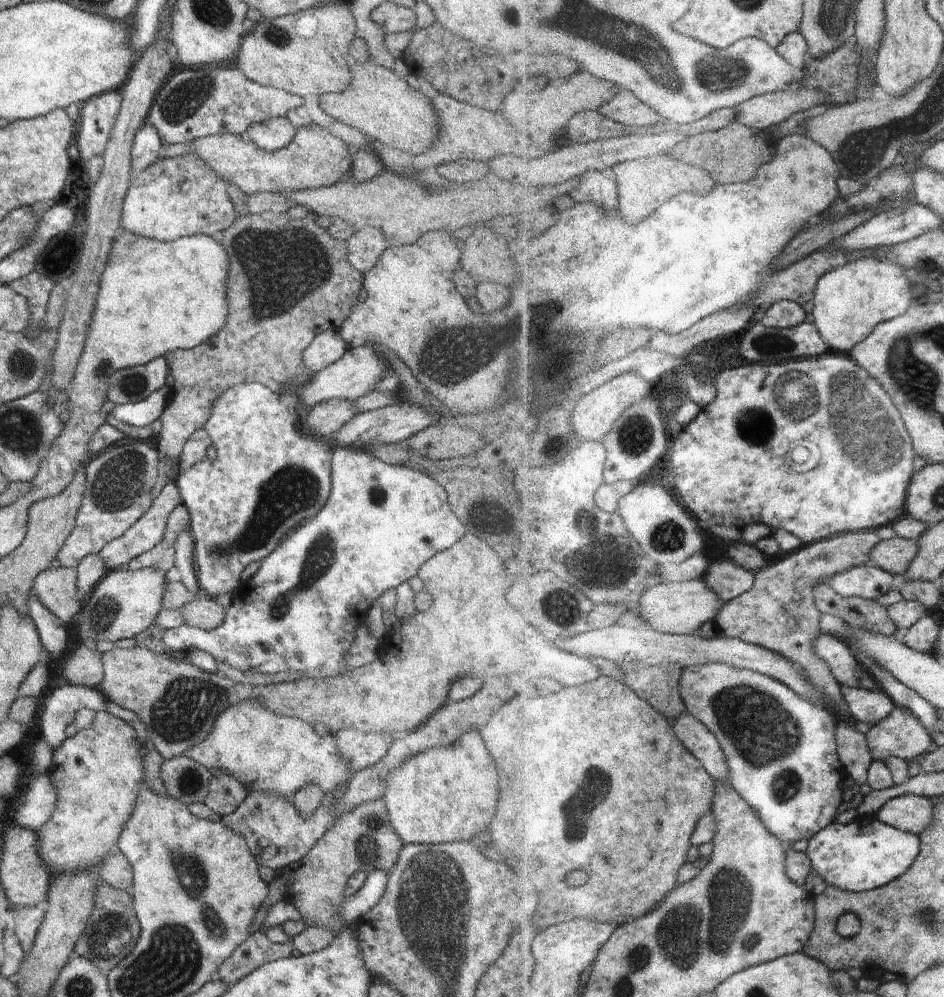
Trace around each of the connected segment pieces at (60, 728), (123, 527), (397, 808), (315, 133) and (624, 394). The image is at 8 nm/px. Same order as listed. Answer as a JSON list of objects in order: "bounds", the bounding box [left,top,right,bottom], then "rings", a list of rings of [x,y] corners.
[{"bounds":[40,683,110,749],"rings":[[[70,683],[54,688],[45,696],[40,712],[40,734],[50,748],[59,749],[72,731],[74,714],[82,707],[92,712],[106,711],[110,700],[100,688],[71,685]]]},{"bounds":[57,439,160,570],"rings":[[[126,439],[121,444],[106,449],[103,453],[93,456],[85,466],[85,498],[75,516],[73,531],[65,540],[64,546],[57,554],[62,567],[76,570],[80,560],[89,554],[99,554],[104,545],[121,537],[151,507],[154,498],[150,490],[156,484],[157,468],[160,452],[148,446],[144,440]]]},{"bounds":[380,732,498,845],"rings":[[[468,732],[452,748],[426,750],[389,772],[387,789],[380,799],[389,812],[394,832],[406,845],[435,845],[470,840],[478,832],[484,832],[496,814],[498,774],[478,732]]]},{"bounds":[190,122,352,196],"rings":[[[316,122],[298,127],[295,131],[295,137],[286,145],[286,148],[268,152],[262,150],[250,139],[242,138],[242,135],[208,135],[197,138],[192,141],[195,150],[190,153],[191,156],[201,158],[222,180],[228,179],[238,188],[241,188],[248,196],[260,193],[282,194],[290,191],[303,191],[329,187],[336,184],[340,177],[348,172],[352,166],[352,155],[350,149],[342,139],[334,136],[326,127]]]},{"bounds":[574,373,652,443],"rings":[[[622,373],[614,377],[611,381],[601,385],[598,390],[593,390],[588,394],[588,396],[584,398],[584,402],[576,408],[574,424],[576,424],[578,434],[580,434],[582,438],[590,440],[590,443],[594,442],[594,440],[596,440],[596,442],[602,440],[602,438],[606,436],[606,432],[612,432],[614,424],[625,414],[625,410],[628,407],[632,407],[634,402],[645,399],[650,392],[652,392],[652,384],[640,377],[638,373]]]}]

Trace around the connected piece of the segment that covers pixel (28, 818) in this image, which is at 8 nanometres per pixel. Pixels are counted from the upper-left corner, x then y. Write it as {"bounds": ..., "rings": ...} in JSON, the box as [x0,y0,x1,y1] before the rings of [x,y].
{"bounds":[14,774,57,832],"rings":[[[51,774],[34,776],[28,790],[20,795],[24,798],[20,808],[14,812],[14,820],[22,828],[38,832],[50,820],[57,805],[57,786]]]}

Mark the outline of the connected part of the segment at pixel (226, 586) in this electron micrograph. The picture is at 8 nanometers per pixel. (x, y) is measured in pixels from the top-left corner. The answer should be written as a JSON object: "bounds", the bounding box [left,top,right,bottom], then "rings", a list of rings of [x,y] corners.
{"bounds":[174,383,334,598],"rings":[[[242,383],[241,385],[233,386],[215,400],[209,419],[203,426],[203,429],[210,435],[214,448],[216,448],[216,459],[208,460],[206,458],[196,463],[193,467],[190,467],[190,470],[186,472],[177,472],[174,483],[178,487],[183,504],[190,513],[188,529],[194,539],[194,566],[199,586],[201,593],[205,593],[210,598],[217,598],[224,593],[234,594],[242,584],[240,574],[242,574],[242,570],[250,562],[258,562],[258,560],[266,558],[287,538],[287,535],[292,530],[296,529],[303,522],[313,519],[324,508],[331,493],[331,460],[334,446],[331,440],[317,438],[304,431],[304,428],[300,426],[303,412],[302,404],[300,404],[296,394],[286,395],[281,394],[281,392],[275,393],[260,383]]]}

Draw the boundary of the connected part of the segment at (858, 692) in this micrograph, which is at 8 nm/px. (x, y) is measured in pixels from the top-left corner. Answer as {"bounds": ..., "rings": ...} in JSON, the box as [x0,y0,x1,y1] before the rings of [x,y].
{"bounds":[843,685,897,725],"rings":[[[844,685],[843,693],[855,721],[875,725],[888,718],[897,707],[886,691]]]}

